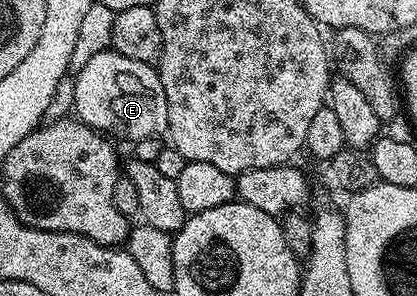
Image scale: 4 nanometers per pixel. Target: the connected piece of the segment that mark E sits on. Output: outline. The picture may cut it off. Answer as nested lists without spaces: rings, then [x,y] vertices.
[[[109,50],[94,54],[94,58],[90,58],[75,75],[72,100],[76,103],[75,115],[81,124],[88,124],[112,138],[121,136],[127,142],[167,133],[166,90],[162,90],[159,71],[152,64]]]

